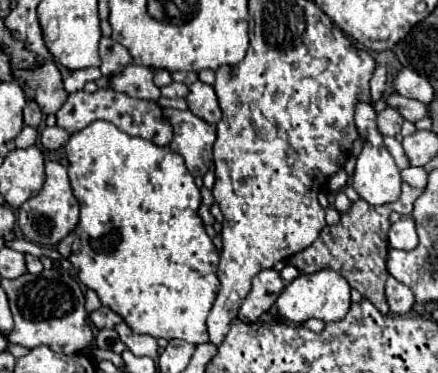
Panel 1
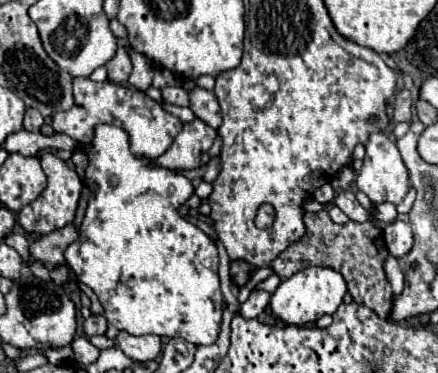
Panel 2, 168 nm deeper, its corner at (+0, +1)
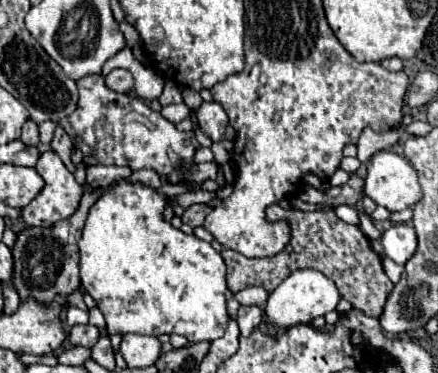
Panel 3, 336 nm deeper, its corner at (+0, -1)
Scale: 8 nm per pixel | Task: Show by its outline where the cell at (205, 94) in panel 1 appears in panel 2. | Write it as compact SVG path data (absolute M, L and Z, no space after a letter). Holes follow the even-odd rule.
M195 86L189 92L189 98L191 98L189 108L195 112L195 116L217 130L219 124L221 124L221 108L219 108L219 102L217 102L215 94L205 90L205 88Z

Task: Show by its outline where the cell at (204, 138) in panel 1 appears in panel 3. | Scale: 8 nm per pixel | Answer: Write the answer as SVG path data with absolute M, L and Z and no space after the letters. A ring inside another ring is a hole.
M87 166L87 184L91 188L109 186L113 182L125 180L131 176L131 168L127 166Z

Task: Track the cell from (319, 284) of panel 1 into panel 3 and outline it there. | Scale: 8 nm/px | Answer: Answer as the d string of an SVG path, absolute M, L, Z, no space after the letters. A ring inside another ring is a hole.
M295 270L291 272L267 298L267 306L265 306L265 314L267 320L271 324L283 326L283 328L291 328L297 324L311 324L313 318L317 316L325 316L327 312L335 310L337 302L341 300L337 286L331 278L327 278L325 274L317 272L317 270Z

